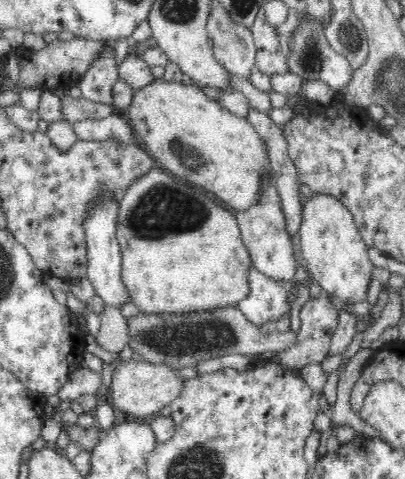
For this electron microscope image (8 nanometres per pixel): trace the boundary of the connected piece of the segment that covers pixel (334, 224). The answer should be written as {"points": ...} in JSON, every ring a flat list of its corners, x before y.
{"points":[[320,192,304,198,296,240,295,243,300,246,298,258,306,267,309,278,321,286,322,292,328,293,334,300,350,301,352,304,366,300,374,266,352,213,339,198]]}

